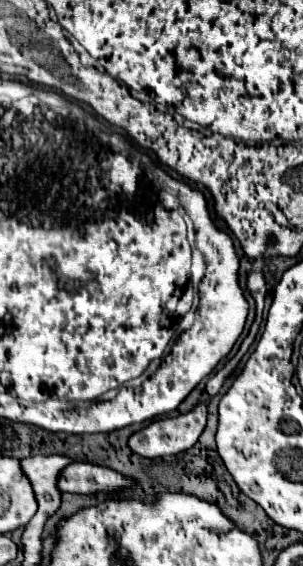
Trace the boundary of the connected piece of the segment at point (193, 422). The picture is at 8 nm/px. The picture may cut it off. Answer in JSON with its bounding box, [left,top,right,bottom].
[130,403,206,457]

